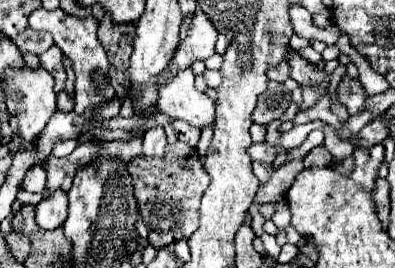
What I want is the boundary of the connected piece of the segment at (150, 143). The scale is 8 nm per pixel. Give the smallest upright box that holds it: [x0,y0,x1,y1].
[143,127,167,157]

